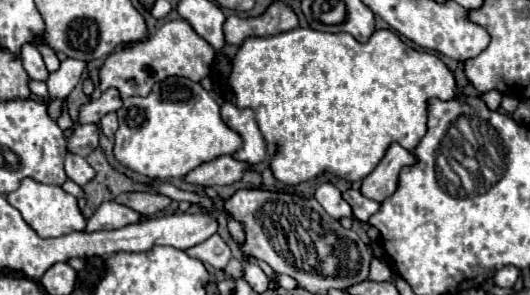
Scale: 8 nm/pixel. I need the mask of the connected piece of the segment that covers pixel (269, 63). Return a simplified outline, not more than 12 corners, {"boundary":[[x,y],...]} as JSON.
{"boundary":[[296,27],[232,61],[278,181],[362,181],[454,73],[390,29]]}

